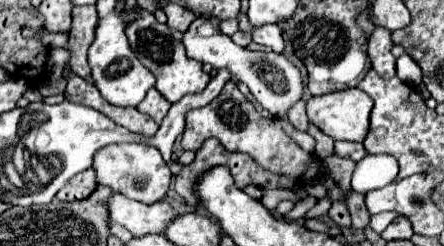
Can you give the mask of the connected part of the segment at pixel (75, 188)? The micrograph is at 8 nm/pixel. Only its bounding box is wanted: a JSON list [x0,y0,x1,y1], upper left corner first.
[57,168,97,200]

